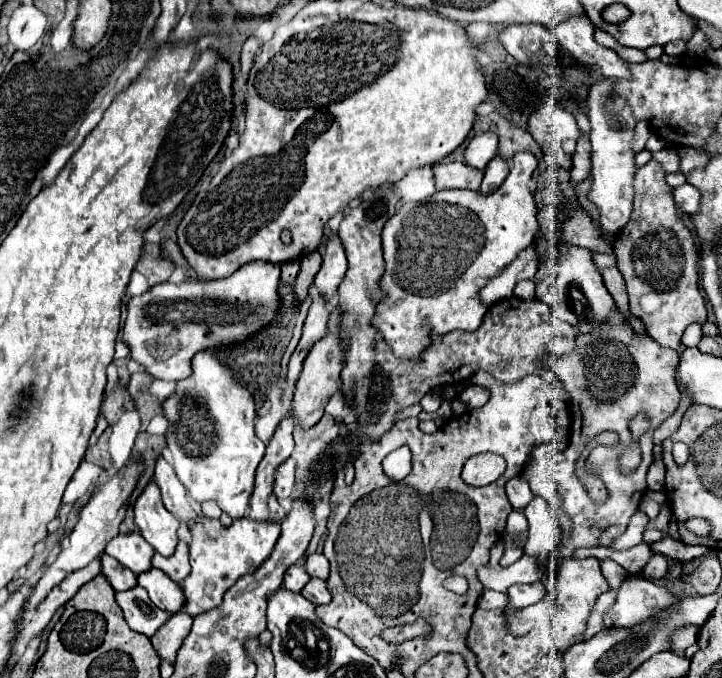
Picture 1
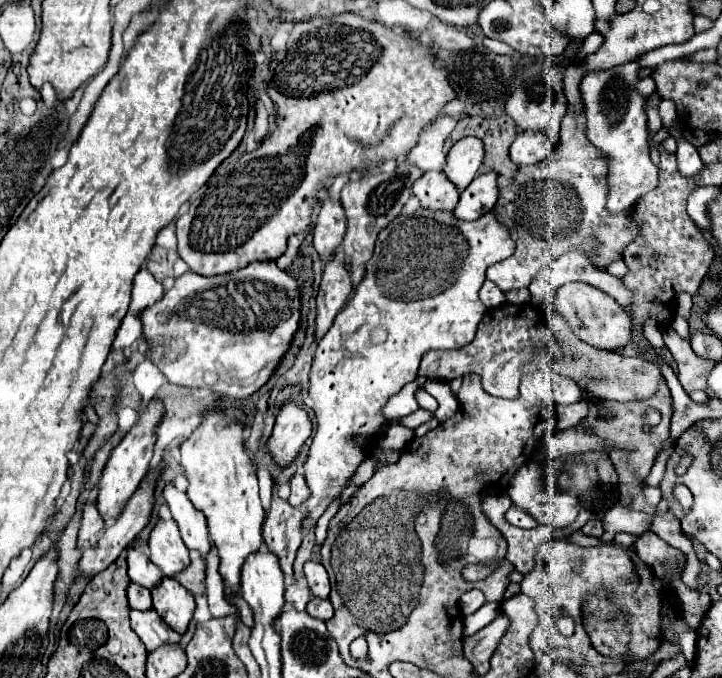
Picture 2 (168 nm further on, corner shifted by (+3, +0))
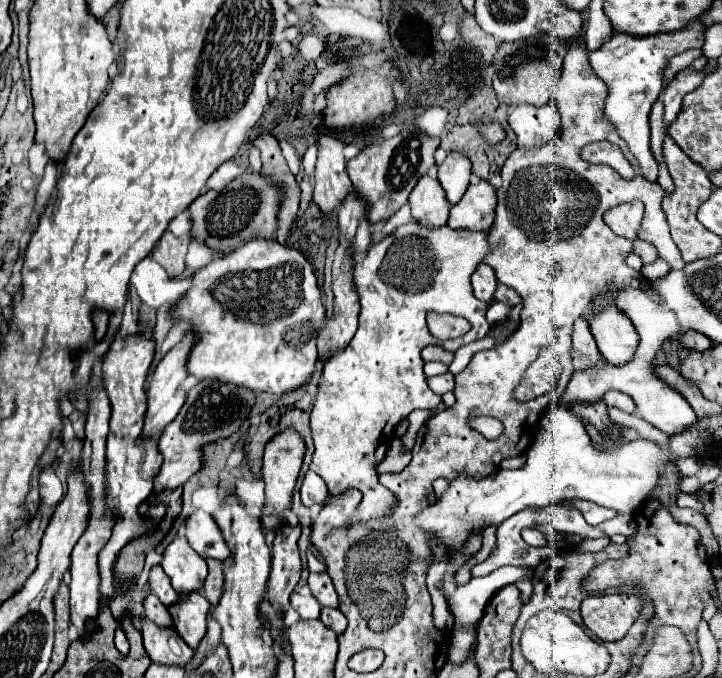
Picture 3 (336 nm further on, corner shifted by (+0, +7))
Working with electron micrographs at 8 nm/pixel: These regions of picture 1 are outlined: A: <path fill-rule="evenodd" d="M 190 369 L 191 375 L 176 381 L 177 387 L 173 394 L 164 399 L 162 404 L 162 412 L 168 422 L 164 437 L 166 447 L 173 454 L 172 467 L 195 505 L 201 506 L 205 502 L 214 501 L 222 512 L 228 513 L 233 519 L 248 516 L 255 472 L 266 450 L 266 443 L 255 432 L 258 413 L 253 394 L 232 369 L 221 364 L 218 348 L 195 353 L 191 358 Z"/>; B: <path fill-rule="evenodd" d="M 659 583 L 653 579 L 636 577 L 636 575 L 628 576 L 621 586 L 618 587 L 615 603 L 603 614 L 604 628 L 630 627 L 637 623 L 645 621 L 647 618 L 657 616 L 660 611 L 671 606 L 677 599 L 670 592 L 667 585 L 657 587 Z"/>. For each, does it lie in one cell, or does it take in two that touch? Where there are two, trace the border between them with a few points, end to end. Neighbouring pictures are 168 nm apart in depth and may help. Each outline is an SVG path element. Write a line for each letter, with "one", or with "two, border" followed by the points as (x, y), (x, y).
A: one
B: one

